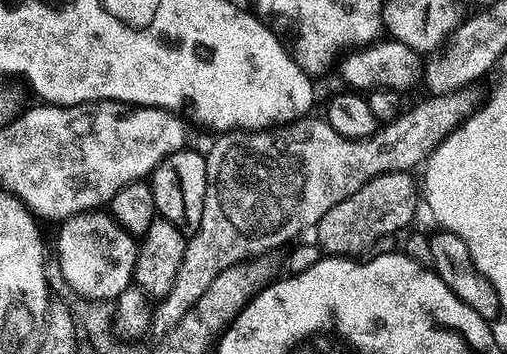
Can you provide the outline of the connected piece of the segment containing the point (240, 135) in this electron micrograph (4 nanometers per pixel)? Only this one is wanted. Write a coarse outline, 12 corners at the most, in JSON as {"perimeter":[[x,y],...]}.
{"perimeter":[[441,91],[368,139],[323,118],[226,131],[202,225],[152,315],[164,335],[226,269],[419,168],[481,106]]}

